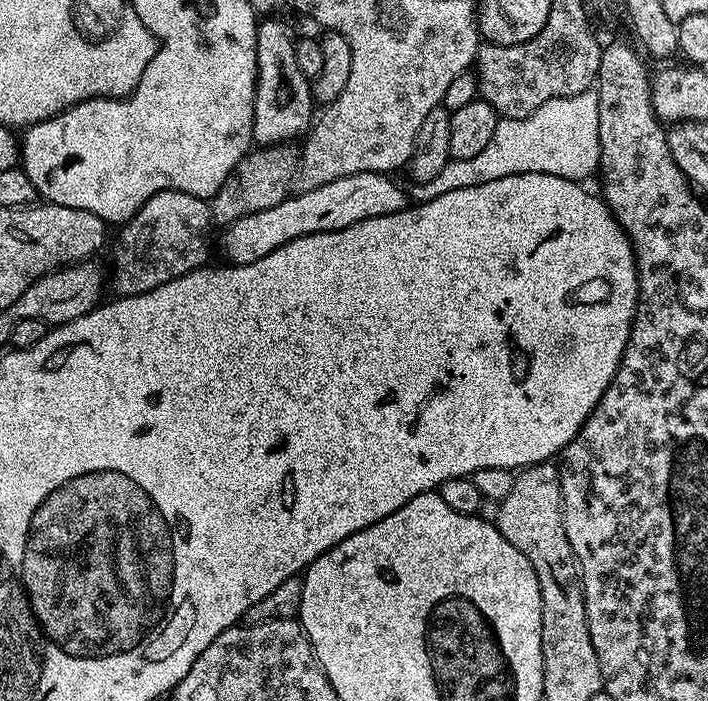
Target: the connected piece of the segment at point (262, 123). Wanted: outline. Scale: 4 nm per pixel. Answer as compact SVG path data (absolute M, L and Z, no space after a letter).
M264 18L256 25L256 93L252 139L257 145L287 144L303 137L314 123L309 77L298 70L297 37L284 18Z

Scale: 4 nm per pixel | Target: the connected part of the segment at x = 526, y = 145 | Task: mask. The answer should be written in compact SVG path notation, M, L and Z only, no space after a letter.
M594 90L587 92L579 92L573 96L566 98L554 98L550 102L542 102L542 106L538 106L538 110L534 110L534 114L530 114L521 120L505 120L501 119L496 125L494 136L490 138L490 142L479 152L474 158L462 158L461 160L449 159L446 166L442 166L440 173L435 178L430 178L430 182L422 182L421 184L413 183L410 188L410 196L413 201L423 202L438 198L438 194L450 194L450 190L466 190L466 186L482 186L482 182L494 182L498 178L506 178L514 174L554 174L558 178L566 178L567 180L575 180L577 182L587 181L587 176L597 171L600 166L600 143L598 142L598 94Z

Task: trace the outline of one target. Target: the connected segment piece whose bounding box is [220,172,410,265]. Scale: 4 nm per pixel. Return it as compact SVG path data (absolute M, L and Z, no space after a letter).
M380 172L347 175L335 179L314 190L289 195L277 206L255 214L244 215L227 225L220 238L220 252L227 265L249 265L273 253L279 246L294 238L306 237L312 233L330 233L356 225L366 218L385 217L386 214L401 212L409 207L410 198L392 180L393 177Z

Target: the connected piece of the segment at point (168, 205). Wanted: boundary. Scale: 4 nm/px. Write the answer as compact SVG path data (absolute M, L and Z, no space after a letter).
M162 190L154 194L141 206L128 223L119 229L116 249L112 252L112 272L110 268L110 288L117 297L137 296L154 290L174 278L182 278L195 268L205 267L208 256L208 235L214 229L209 201L202 196L186 194L182 190Z

